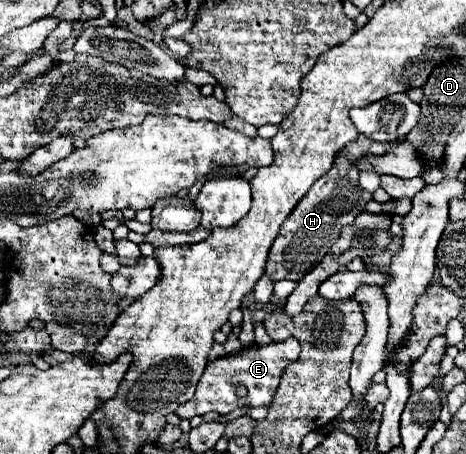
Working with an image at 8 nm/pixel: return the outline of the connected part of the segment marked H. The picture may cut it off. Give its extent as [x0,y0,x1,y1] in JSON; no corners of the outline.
[265,135,385,283]

